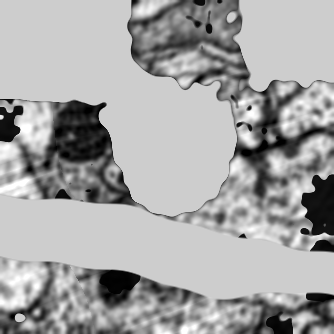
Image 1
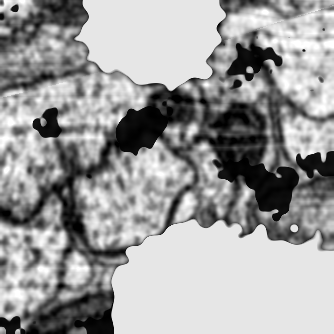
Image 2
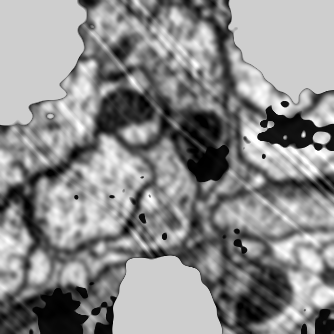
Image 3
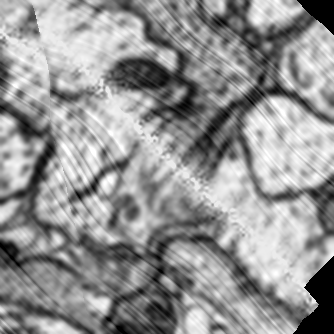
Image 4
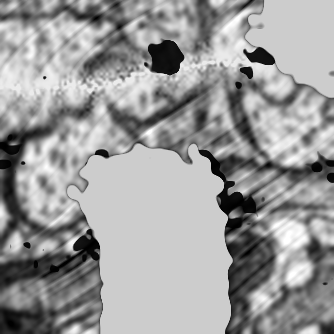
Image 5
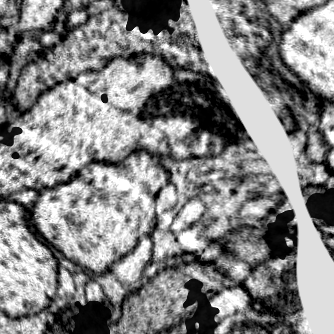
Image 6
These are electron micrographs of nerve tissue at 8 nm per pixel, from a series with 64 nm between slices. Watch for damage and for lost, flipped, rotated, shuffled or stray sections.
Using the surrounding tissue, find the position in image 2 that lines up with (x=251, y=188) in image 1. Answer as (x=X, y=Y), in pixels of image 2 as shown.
(x=65, y=139)

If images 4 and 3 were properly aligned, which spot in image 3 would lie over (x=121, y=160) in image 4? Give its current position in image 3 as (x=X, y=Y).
(x=149, y=179)

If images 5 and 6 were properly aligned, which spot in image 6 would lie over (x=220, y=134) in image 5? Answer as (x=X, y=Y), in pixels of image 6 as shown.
(x=256, y=165)

